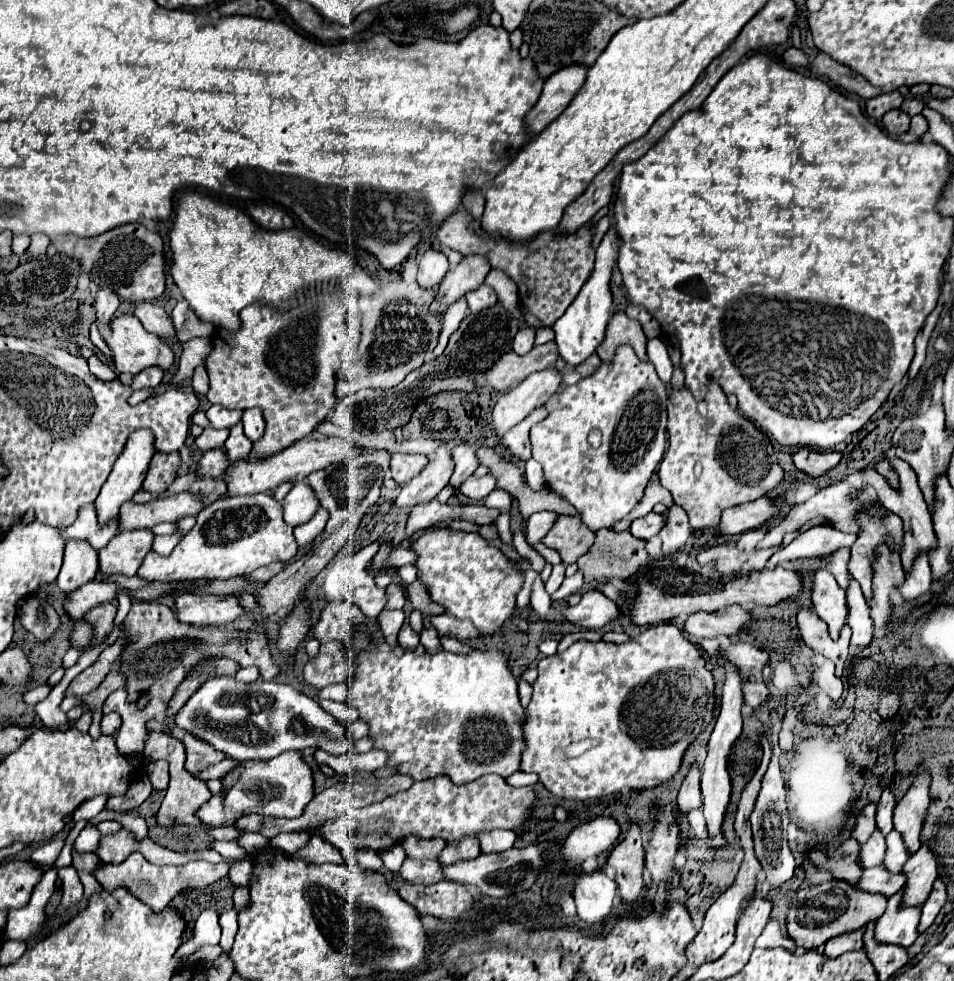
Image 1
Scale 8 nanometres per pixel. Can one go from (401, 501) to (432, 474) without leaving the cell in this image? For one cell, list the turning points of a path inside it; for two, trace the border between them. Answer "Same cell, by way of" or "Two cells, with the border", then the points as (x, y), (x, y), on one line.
Same cell, by way of (414, 487)

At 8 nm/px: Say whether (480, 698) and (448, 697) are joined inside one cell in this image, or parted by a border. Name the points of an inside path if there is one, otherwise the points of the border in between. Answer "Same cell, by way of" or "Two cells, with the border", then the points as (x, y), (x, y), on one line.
Same cell, by way of (464, 700)

